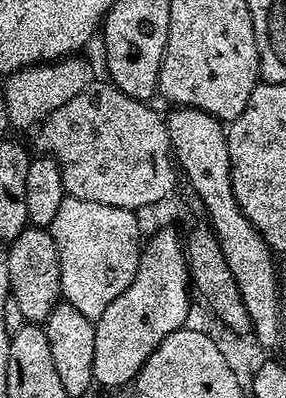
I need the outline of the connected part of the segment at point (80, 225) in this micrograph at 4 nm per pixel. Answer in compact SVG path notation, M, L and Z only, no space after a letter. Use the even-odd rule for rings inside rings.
M65 195L60 202L60 208L52 219L48 231L54 240L54 245L60 258L60 286L62 287L61 299L72 305L84 318L96 321L104 314L104 310L124 290L136 276L140 255L140 242L138 244L138 220L133 211L128 208L104 206L100 202L84 202L84 198Z

